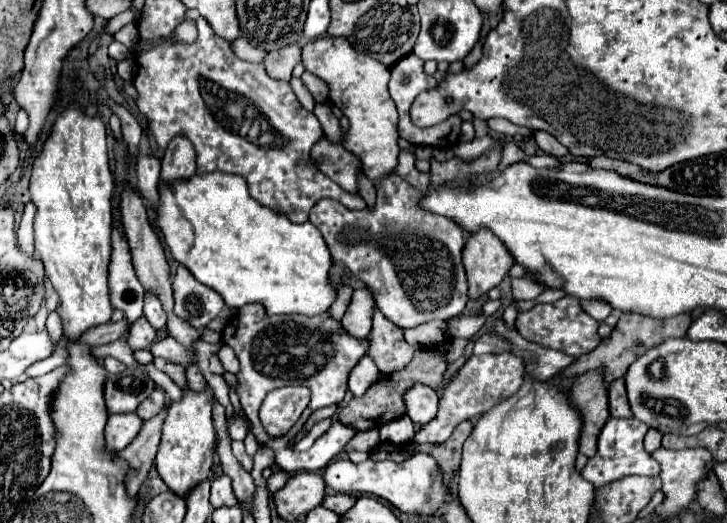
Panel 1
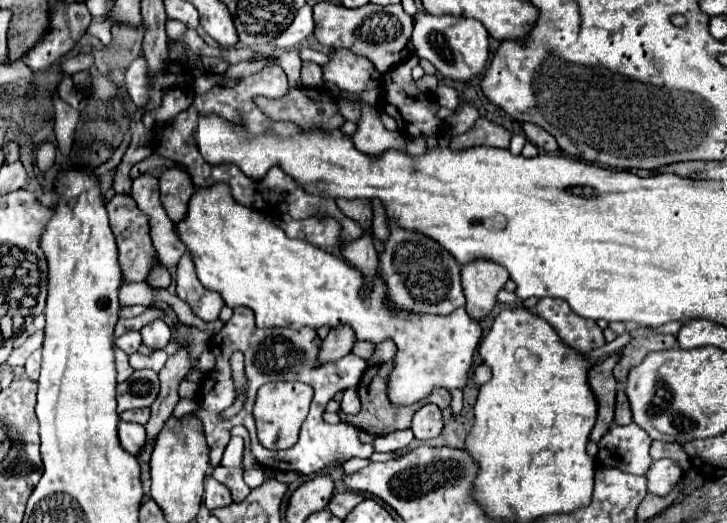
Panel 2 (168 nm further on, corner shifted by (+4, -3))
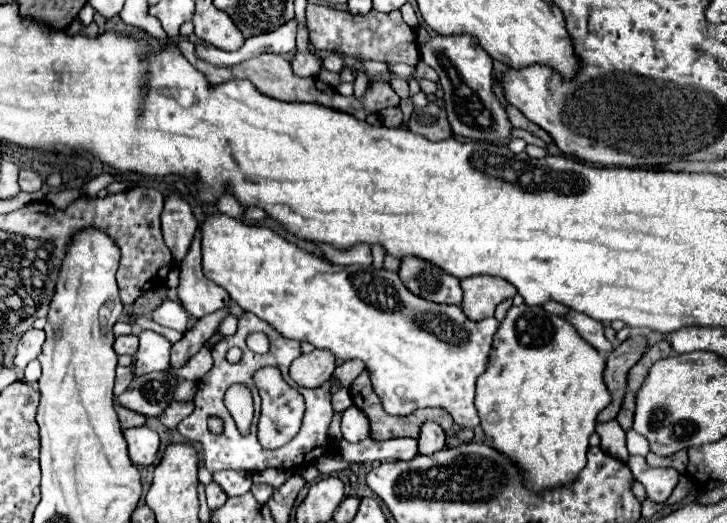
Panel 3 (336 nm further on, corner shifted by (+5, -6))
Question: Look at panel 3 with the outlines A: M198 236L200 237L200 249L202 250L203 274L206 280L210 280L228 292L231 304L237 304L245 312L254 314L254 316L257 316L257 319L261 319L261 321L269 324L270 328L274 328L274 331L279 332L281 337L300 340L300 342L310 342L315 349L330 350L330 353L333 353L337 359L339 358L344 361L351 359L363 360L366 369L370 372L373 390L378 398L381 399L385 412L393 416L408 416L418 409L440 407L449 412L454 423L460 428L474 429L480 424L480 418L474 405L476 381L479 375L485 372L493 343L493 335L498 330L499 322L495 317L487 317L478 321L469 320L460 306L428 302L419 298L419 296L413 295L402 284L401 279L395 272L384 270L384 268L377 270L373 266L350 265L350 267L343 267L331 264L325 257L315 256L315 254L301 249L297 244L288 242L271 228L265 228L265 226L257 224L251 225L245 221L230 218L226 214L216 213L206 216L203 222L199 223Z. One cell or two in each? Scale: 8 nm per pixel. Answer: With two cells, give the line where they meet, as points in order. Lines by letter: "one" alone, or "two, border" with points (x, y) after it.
A: one

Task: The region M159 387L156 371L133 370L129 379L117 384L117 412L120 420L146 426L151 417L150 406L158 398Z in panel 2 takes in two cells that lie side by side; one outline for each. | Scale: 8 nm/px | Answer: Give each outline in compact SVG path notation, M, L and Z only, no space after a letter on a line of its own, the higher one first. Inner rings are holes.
M152 369L133 370L129 379L117 384L117 412L150 408L158 398L159 375Z
M141 408L141 409L131 409L126 410L123 413L119 414L119 418L122 421L127 421L131 423L139 423L145 425L148 423L151 417L150 408Z

